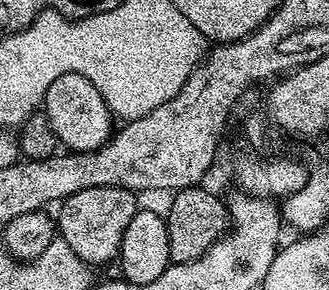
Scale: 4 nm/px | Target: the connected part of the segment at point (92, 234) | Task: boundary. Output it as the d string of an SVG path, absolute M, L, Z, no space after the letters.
M97 187L84 189L75 195L69 195L61 204L62 212L56 215L56 231L61 242L81 259L83 264L110 263L122 254L124 229L128 229L128 221L140 210L135 192L123 187Z

